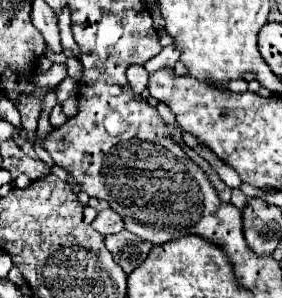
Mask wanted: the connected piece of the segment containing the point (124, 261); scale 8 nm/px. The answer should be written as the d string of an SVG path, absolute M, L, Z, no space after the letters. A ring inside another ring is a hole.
M123 230L111 236L105 236L105 246L111 252L113 260L127 272L131 274L139 264L145 262L149 250L153 248L149 242L141 240L139 236Z

